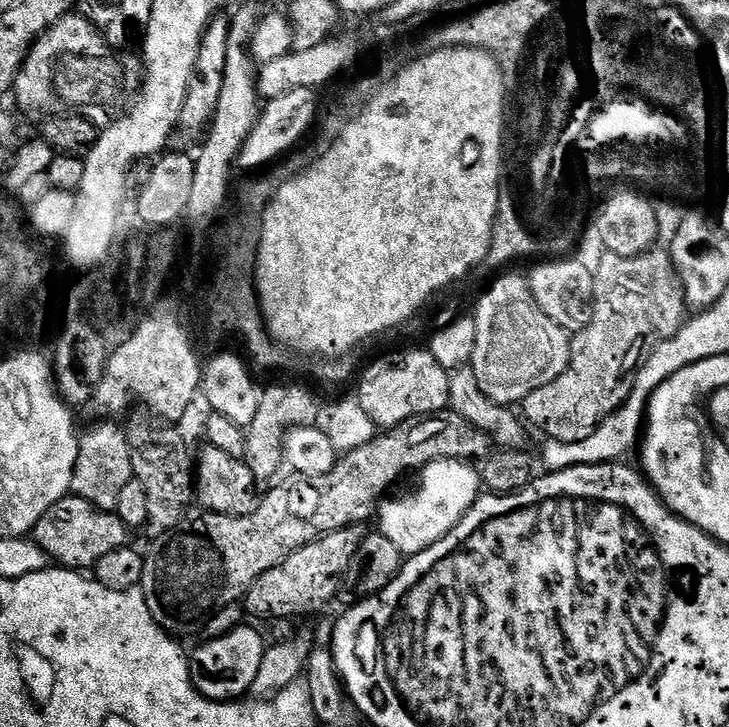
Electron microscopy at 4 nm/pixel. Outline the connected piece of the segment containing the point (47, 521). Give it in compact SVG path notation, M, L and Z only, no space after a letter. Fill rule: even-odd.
M69 494L42 514L30 536L47 554L49 561L69 570L92 570L105 554L129 543L130 529L117 518L115 512L102 512L82 497Z

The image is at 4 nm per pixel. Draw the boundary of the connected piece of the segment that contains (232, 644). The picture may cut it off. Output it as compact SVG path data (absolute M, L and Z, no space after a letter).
M237 626L216 640L205 639L201 648L190 652L188 670L192 675L192 685L206 699L221 702L235 701L243 697L251 689L254 678L258 678L258 666L262 666L266 641L254 629L244 627Z

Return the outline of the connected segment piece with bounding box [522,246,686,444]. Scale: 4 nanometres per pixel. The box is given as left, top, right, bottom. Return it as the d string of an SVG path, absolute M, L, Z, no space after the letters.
M656 246L636 257L619 257L607 251L602 256L590 276L588 325L586 320L577 336L571 337L566 367L554 382L538 386L522 402L523 419L545 432L549 440L573 444L590 438L597 426L628 399L630 377L648 353L660 341L674 338L686 319L684 294L665 249L663 252Z

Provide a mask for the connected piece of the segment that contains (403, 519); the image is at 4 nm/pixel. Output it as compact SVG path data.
M435 460L419 469L419 476L420 485L409 496L385 499L378 508L379 532L390 538L405 557L417 556L450 534L452 527L472 508L472 503L482 492L479 471L462 460Z

